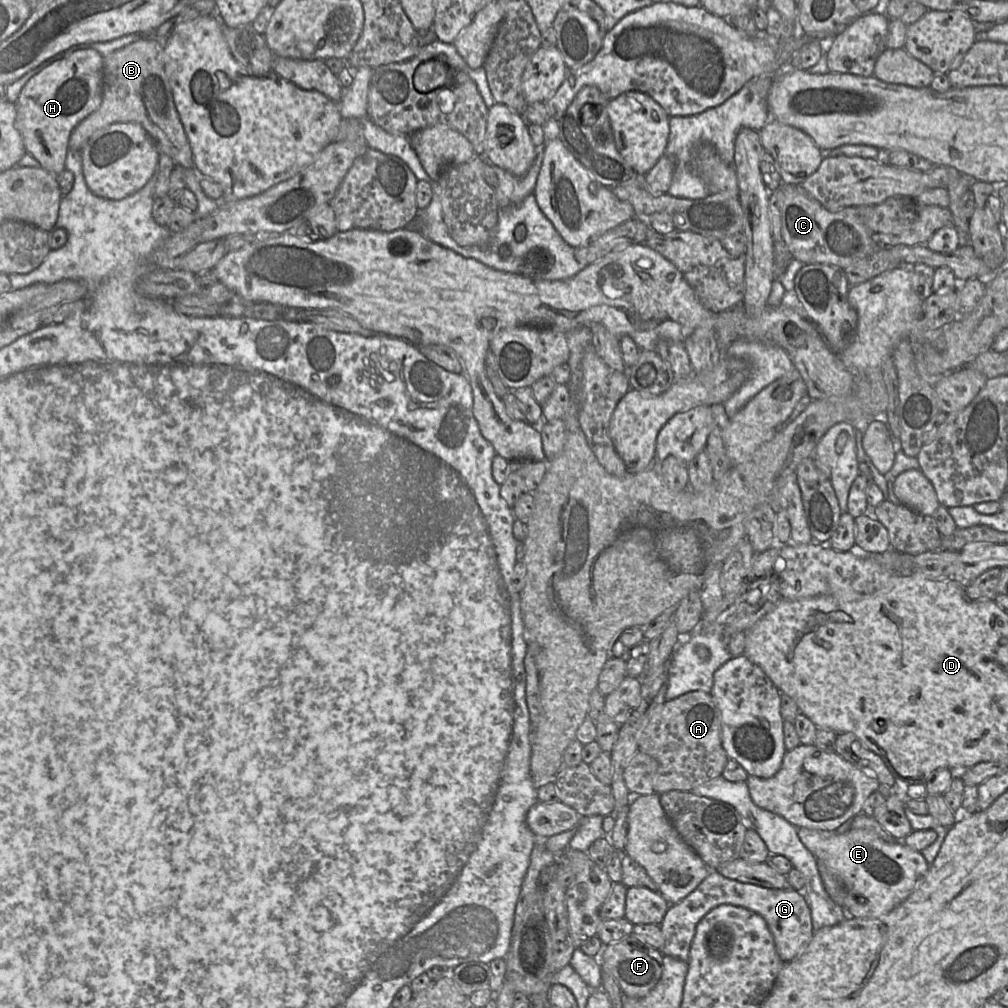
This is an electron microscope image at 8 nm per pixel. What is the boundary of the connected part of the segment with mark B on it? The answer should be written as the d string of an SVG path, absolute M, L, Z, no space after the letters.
M145 36L104 58L101 104L73 129L69 149L80 152L95 132L120 122L139 124L157 144L160 154L170 156L184 169L194 168L193 153L165 73L163 40Z

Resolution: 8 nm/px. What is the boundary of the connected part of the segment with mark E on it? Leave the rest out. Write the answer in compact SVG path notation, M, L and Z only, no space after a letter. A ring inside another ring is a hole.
M801 827L797 829L797 834L802 844L815 858L822 860L854 895L848 895L849 906L845 909L850 917L878 918L889 913L910 896L929 868L929 864L920 851L911 849L903 841L885 842L877 834L867 829L849 829L845 832L835 832ZM857 897L865 898L864 902L859 902Z

